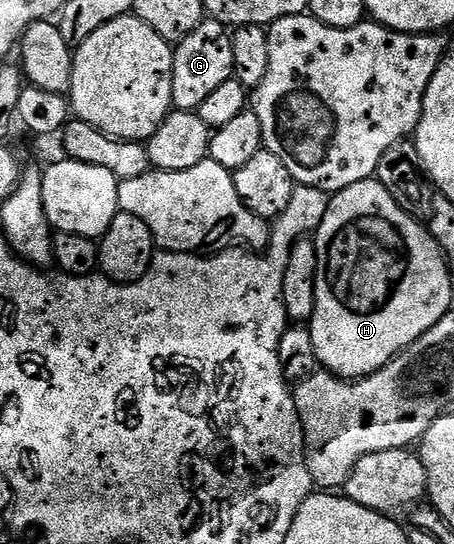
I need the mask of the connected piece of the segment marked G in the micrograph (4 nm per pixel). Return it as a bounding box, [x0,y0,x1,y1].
[172,17,234,112]

